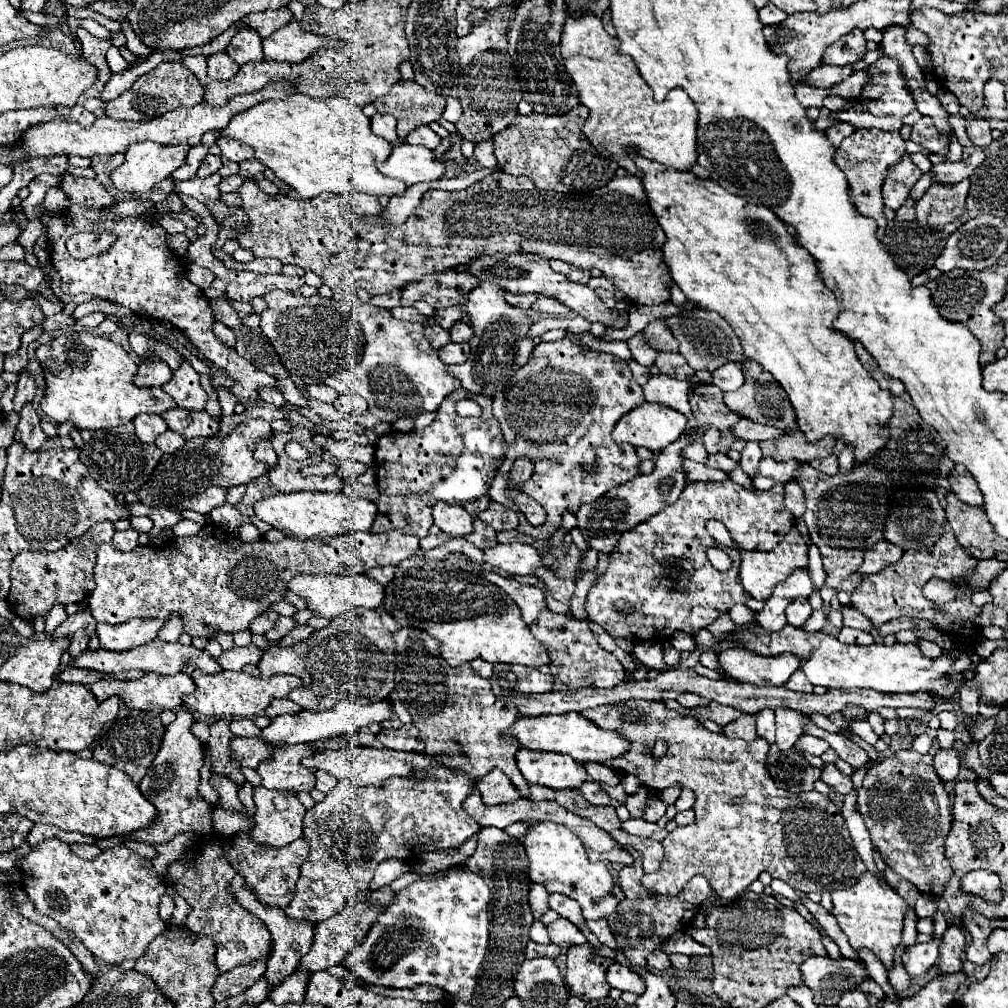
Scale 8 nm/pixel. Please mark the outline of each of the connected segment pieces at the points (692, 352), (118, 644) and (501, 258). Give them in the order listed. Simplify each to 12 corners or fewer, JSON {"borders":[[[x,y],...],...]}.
{"borders":[[[716,312],[670,316],[688,366],[714,372],[744,360],[740,340]],[[100,622],[100,648],[124,652],[154,640],[164,622]],[[484,254],[466,272],[542,294],[604,326],[626,326],[596,292],[538,254]]]}

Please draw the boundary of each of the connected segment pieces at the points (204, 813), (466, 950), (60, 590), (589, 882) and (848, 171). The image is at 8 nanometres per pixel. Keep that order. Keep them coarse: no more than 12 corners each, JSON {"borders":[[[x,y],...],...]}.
{"borders":[[[188,710],[176,712],[140,792],[158,818],[102,850],[136,839],[150,846],[208,834],[212,806],[200,796],[204,744]],[[460,868],[396,892],[342,964],[468,1002],[486,882]],[[94,524],[56,552],[20,552],[8,608],[22,620],[94,590],[96,550],[114,524]],[[566,826],[522,838],[530,880],[608,918],[624,900],[610,862],[592,864]],[[858,128],[836,148],[848,196],[886,236],[882,182],[906,154],[898,132]]]}

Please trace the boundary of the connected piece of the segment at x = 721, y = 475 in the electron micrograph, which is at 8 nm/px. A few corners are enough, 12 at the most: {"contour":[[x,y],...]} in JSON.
{"contour":[[684,460],[688,482],[726,480],[726,472]]}

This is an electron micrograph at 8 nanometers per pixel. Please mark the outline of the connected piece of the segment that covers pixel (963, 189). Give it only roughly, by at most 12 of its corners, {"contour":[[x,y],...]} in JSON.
{"contour":[[970,178],[930,186],[916,222],[940,228],[966,210]]}

